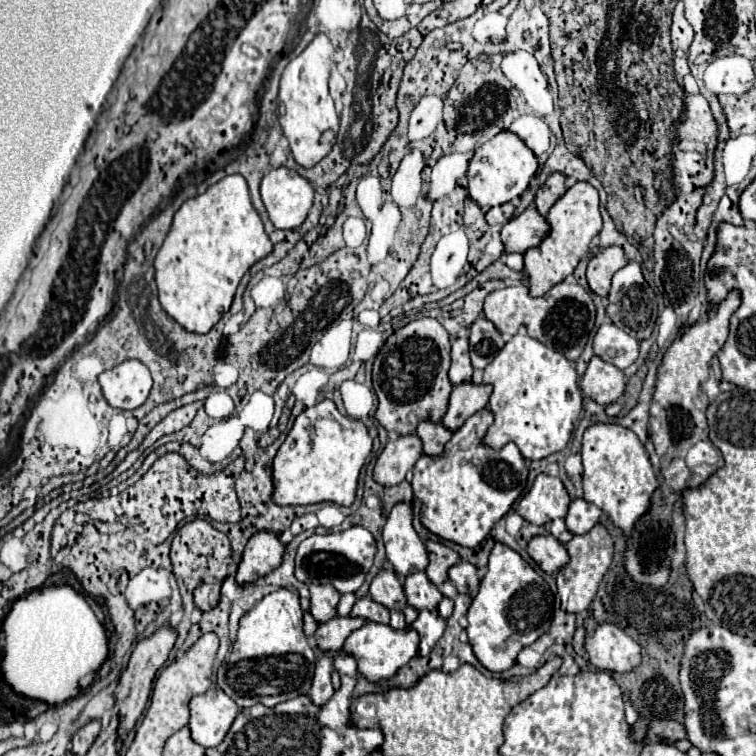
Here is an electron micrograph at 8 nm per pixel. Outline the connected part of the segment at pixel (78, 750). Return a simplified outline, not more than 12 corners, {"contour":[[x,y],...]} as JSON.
{"contour":[[98,719],[86,723],[74,733],[72,749],[86,755],[102,725]]}

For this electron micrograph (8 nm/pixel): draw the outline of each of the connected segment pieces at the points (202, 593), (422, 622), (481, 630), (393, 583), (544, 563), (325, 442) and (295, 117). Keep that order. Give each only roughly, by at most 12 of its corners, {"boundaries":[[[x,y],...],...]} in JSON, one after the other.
{"boundaries":[[[220,581],[194,591],[196,607],[210,611],[220,599]],[[420,611],[412,629],[420,633],[420,655],[430,653],[446,627],[438,611]],[[496,543],[468,609],[492,673],[548,631],[554,595]],[[382,569],[370,597],[388,609],[406,607],[398,575]],[[552,535],[534,537],[528,555],[550,575],[570,561]],[[332,399],[274,457],[274,501],[350,507],[372,451]],[[326,35],[280,79],[280,127],[294,161],[314,167],[334,147]]]}

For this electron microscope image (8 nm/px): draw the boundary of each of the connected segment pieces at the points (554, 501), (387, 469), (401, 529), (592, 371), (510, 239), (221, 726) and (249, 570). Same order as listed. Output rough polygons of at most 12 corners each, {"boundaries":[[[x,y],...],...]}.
{"boundaries":[[[538,475],[516,513],[532,525],[566,517],[558,477]],[[416,433],[392,435],[376,459],[374,479],[398,485],[422,455]],[[398,503],[384,525],[386,557],[398,575],[424,571],[428,551]],[[594,355],[580,379],[606,407],[624,393],[620,369]],[[530,205],[502,227],[506,253],[538,247],[550,223]],[[222,689],[190,701],[192,739],[216,747],[240,707]],[[256,533],[244,549],[236,583],[248,585],[282,563],[276,533]]]}

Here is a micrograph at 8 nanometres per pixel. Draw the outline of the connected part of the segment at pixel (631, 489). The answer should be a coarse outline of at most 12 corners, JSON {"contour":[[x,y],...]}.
{"contour":[[630,429],[584,431],[584,499],[630,537],[658,477]]}

